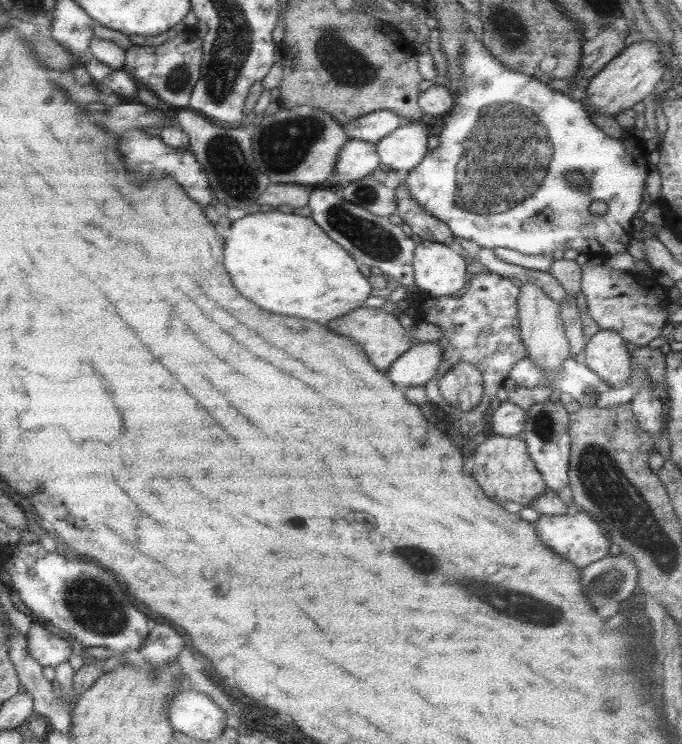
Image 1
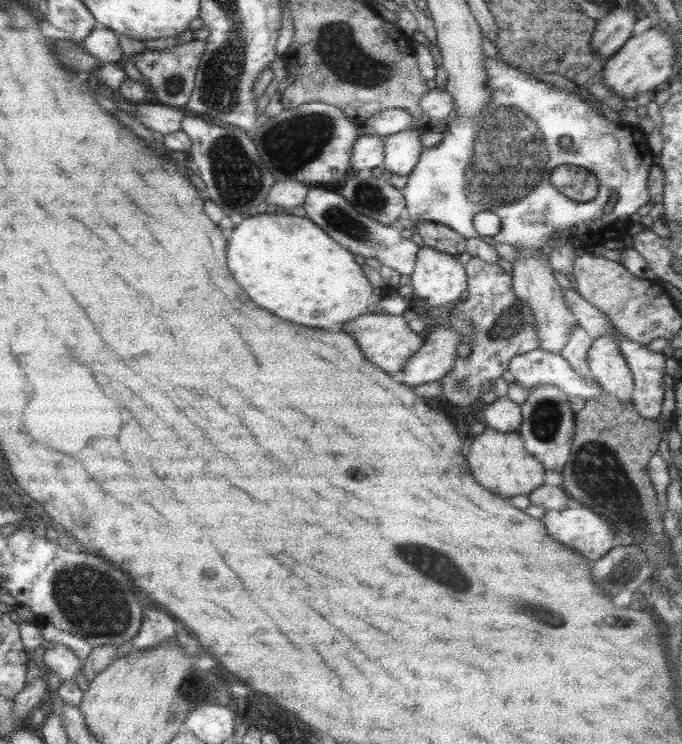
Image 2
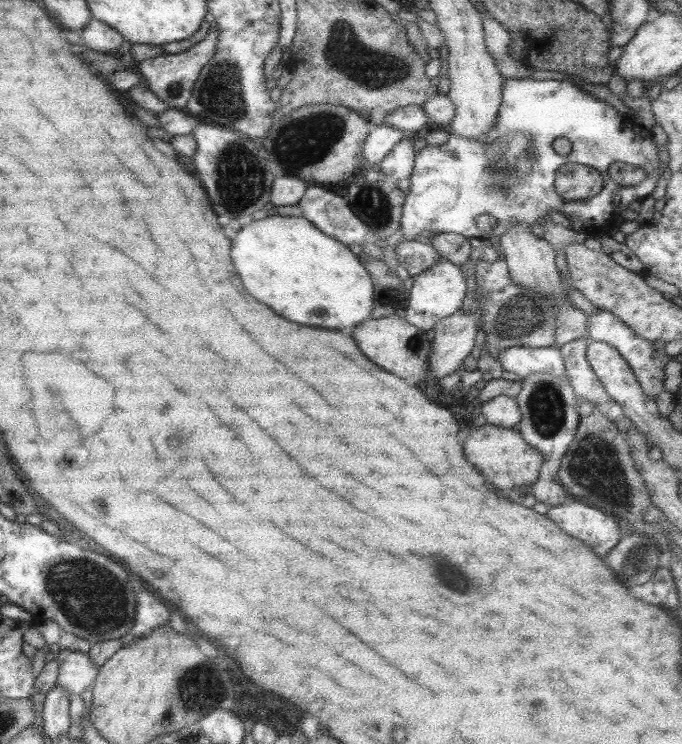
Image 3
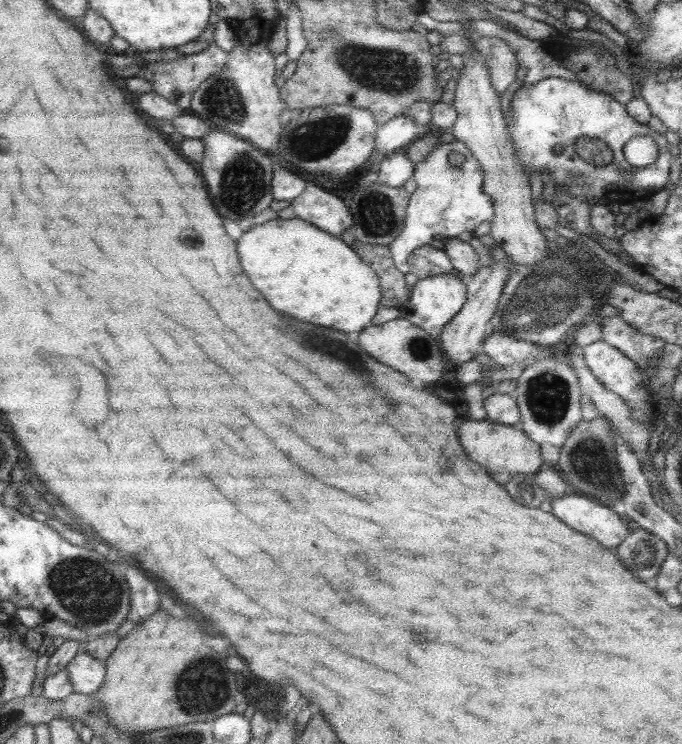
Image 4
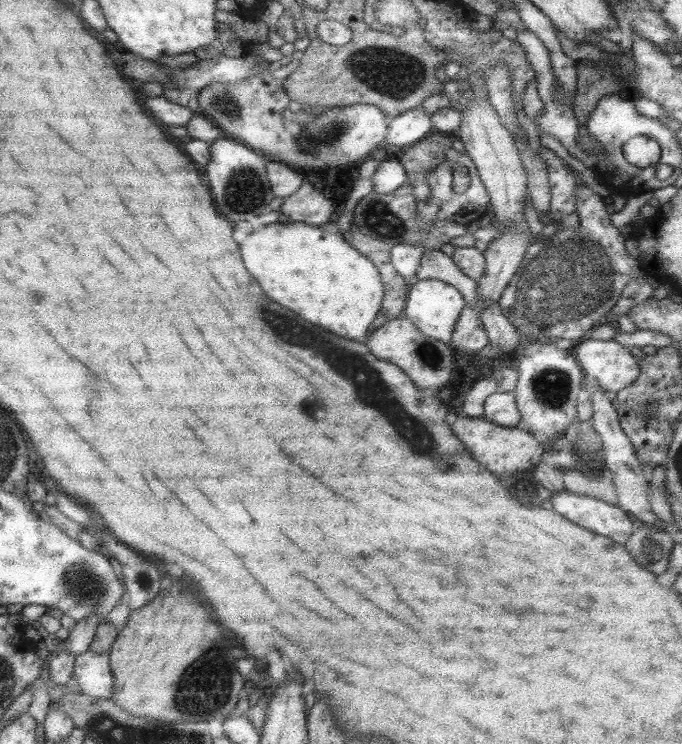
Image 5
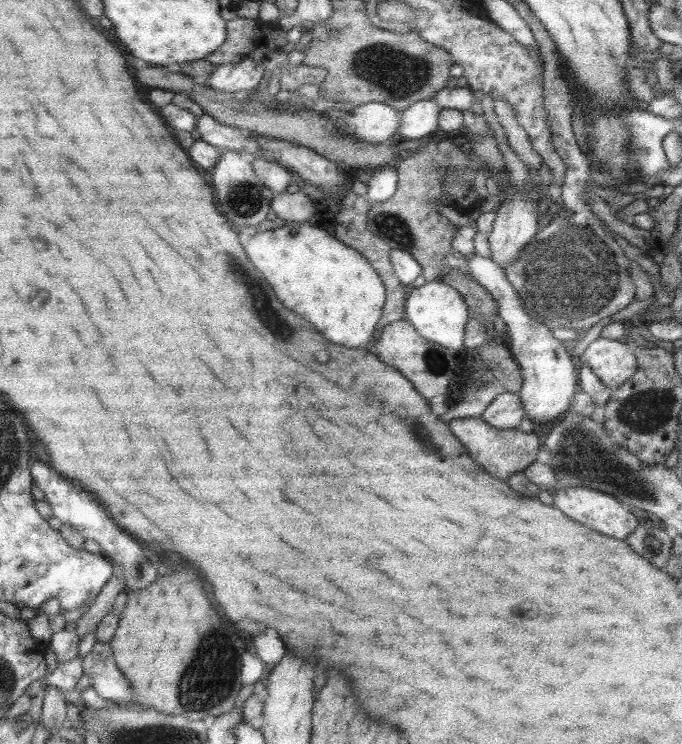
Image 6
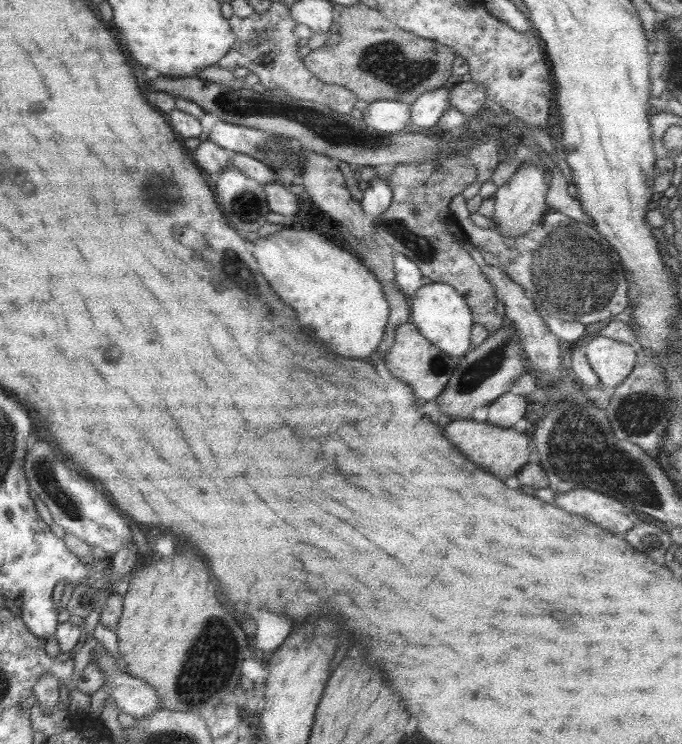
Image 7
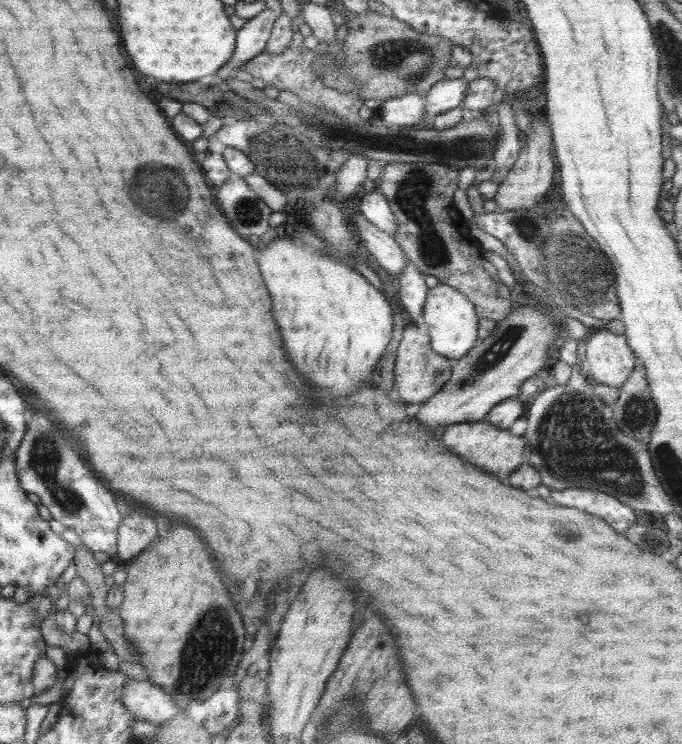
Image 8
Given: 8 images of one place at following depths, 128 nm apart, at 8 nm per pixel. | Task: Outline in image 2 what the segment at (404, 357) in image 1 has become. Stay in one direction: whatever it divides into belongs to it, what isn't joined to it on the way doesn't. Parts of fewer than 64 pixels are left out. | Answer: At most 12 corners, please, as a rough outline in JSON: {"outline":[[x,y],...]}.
{"outline":[[433,326],[401,368],[403,384],[439,380],[464,340],[452,326]]}

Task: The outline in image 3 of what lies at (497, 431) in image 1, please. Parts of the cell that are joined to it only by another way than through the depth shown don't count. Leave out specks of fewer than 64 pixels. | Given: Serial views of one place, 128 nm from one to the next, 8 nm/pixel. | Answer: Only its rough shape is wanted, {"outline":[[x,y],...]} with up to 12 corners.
{"outline":[[499,395],[479,404],[485,422],[516,428],[514,398]]}

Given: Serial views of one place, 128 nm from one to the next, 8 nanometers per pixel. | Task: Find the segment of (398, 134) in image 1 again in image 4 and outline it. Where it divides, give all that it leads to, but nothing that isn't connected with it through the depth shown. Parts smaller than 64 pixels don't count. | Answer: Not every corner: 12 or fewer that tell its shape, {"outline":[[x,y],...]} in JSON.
{"outline":[[403,149],[377,166],[377,183],[401,187],[412,179],[415,165]]}

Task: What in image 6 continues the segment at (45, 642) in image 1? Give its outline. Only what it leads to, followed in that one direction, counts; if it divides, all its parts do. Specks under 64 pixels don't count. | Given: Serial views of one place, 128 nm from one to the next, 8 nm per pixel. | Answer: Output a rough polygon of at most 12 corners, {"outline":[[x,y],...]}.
{"outline":[[107,643],[83,656],[82,674],[97,697],[132,705],[130,683]]}

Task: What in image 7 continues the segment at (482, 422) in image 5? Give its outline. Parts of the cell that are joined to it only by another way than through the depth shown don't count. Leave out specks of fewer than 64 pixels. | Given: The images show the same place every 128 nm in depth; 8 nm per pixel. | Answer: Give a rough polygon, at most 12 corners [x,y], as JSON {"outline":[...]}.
{"outline":[[452,420],[443,436],[499,480],[515,476],[532,448],[529,434]]}

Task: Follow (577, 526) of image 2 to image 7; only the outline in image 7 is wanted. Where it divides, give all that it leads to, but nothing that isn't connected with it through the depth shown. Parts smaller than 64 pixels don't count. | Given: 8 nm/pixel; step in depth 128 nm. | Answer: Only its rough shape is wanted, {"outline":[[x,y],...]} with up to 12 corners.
{"outline":[[585,488],[555,494],[557,508],[617,536],[638,522],[618,500]]}

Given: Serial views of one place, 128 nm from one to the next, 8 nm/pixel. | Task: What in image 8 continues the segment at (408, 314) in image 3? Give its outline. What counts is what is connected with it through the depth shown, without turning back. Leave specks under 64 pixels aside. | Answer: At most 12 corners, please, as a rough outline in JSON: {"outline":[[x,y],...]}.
{"outline":[[438,282],[420,319],[435,354],[455,362],[477,343],[463,293]]}

